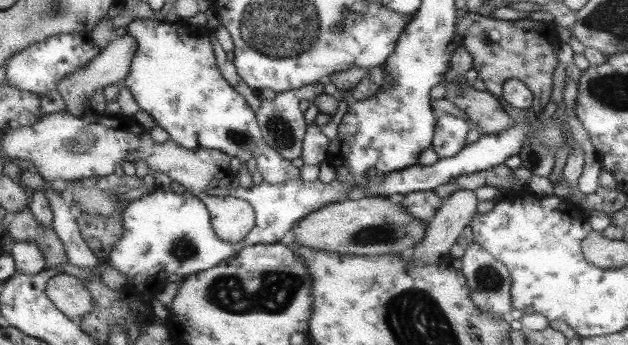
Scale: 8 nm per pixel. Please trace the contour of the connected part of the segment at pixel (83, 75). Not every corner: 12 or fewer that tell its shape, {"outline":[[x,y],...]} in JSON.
{"outline":[[126,33],[56,83],[63,111],[82,117],[96,88],[124,81],[136,53]]}

